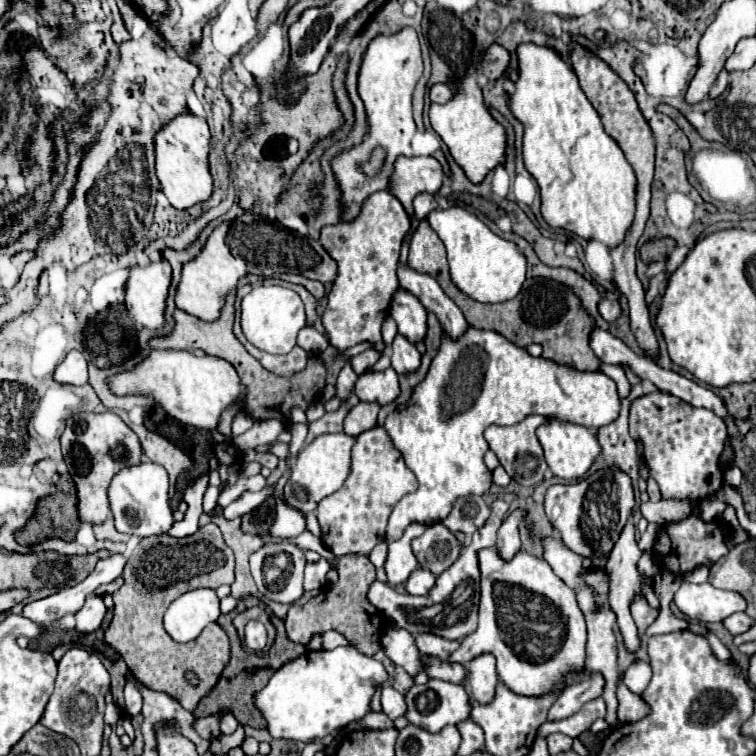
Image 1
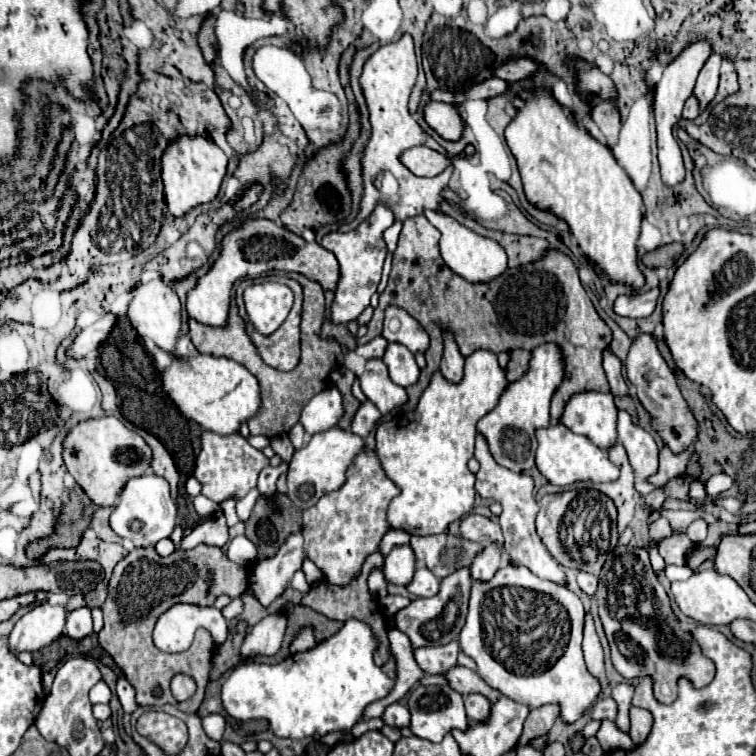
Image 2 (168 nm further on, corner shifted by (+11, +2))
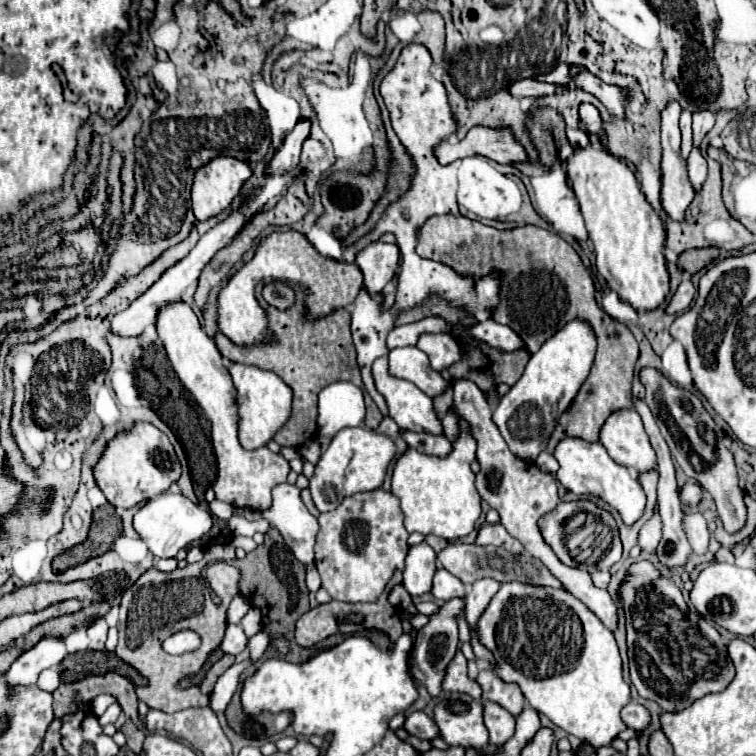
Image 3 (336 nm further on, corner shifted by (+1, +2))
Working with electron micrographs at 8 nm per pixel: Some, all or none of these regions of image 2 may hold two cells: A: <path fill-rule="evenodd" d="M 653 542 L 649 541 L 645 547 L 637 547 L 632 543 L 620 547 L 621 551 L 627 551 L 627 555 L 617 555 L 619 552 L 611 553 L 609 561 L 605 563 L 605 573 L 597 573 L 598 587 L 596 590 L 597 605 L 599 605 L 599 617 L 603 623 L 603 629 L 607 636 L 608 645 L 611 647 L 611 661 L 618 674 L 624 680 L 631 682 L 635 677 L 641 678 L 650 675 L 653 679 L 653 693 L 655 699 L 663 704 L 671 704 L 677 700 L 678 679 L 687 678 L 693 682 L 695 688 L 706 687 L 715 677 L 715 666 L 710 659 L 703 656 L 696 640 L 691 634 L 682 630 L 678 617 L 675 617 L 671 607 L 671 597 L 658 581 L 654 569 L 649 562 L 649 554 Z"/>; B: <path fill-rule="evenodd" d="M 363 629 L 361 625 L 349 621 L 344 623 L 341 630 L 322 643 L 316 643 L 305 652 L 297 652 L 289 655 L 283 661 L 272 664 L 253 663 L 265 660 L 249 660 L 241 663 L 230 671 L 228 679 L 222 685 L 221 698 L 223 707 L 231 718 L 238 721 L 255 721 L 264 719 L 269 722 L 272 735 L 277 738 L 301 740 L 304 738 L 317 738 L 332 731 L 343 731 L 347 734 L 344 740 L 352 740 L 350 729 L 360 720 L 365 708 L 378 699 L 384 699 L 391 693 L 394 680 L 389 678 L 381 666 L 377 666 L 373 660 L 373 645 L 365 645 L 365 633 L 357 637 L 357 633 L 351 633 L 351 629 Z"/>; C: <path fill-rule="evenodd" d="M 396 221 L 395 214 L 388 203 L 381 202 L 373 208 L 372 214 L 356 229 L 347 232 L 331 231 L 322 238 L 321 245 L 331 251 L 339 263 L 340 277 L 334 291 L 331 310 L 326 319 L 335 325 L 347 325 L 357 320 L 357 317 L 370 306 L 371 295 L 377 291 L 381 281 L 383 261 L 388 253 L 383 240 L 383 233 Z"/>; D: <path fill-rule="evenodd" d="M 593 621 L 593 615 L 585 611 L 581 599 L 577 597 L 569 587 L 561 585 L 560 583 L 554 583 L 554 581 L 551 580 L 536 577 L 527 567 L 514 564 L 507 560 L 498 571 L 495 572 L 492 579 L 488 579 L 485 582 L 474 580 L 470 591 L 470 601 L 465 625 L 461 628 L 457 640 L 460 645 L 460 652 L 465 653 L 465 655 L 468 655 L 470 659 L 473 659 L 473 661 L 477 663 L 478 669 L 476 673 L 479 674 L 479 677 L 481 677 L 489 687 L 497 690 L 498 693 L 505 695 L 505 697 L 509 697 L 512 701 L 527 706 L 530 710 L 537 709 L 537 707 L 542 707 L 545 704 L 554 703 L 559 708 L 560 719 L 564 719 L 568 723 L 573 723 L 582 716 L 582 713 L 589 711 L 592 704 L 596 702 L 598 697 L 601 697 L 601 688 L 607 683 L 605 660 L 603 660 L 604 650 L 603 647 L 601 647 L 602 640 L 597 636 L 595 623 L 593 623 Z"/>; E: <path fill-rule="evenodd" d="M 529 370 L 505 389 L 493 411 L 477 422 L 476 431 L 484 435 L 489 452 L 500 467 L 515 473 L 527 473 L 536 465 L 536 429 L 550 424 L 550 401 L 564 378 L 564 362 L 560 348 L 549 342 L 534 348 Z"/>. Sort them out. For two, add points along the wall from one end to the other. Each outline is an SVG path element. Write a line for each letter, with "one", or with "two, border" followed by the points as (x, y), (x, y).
A: one
B: one
C: one
D: two, border (585, 611), (581, 638), (583, 660), (587, 670), (602, 685)
E: one

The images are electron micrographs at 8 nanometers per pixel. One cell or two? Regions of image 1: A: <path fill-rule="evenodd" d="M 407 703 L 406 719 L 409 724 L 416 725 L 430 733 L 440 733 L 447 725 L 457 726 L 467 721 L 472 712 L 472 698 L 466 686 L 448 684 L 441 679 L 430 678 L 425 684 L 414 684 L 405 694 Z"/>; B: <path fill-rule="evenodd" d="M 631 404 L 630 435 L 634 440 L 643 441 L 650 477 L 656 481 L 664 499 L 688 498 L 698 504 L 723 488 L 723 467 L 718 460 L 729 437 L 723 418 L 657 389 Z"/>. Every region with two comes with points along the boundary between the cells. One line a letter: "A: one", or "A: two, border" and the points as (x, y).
A: one
B: one

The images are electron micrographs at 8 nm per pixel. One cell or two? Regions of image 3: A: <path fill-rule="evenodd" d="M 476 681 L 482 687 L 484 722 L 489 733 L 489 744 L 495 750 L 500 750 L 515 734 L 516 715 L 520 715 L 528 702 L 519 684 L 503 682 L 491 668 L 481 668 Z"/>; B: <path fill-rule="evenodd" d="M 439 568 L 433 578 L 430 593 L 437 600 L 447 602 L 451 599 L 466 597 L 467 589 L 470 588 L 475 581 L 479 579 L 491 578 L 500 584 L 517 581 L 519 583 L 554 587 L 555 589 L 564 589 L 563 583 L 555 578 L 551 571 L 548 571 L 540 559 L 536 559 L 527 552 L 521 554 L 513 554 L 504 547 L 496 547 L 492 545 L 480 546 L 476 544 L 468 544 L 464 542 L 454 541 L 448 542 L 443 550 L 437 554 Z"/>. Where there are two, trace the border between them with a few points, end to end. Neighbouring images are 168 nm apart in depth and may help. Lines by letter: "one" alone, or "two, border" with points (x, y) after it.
A: two, border (483, 701), (486, 699), (496, 702), (515, 717)
B: two, border (439, 565), (441, 564), (451, 572), (467, 588)

